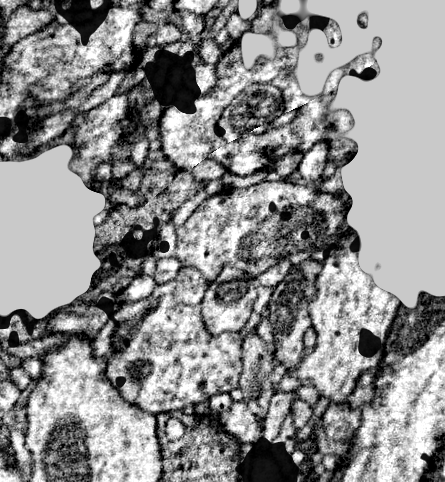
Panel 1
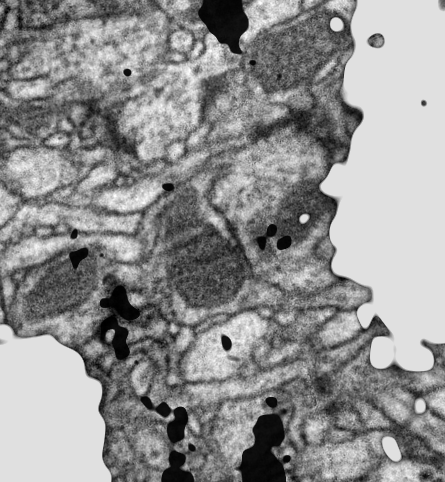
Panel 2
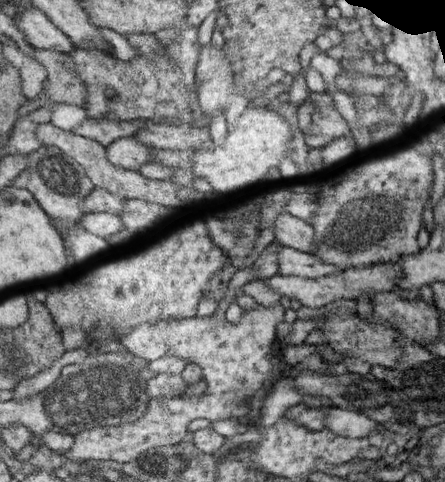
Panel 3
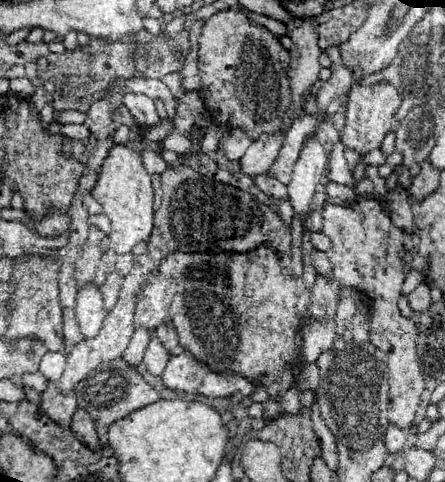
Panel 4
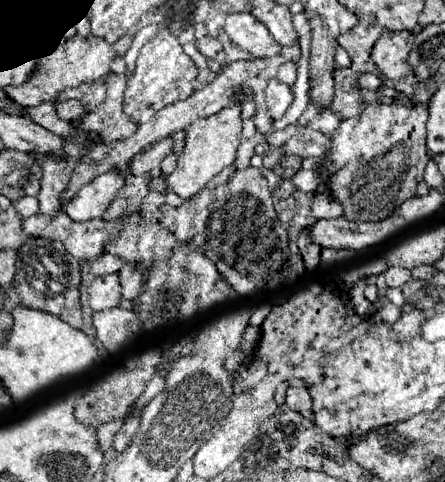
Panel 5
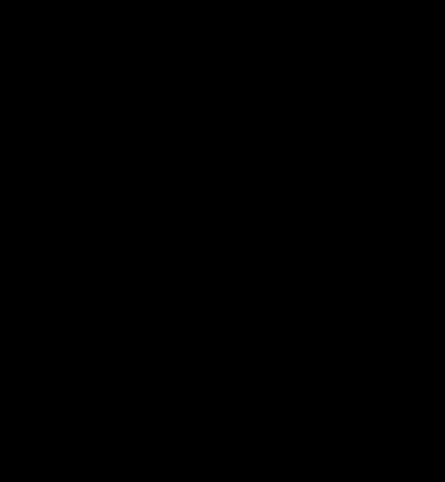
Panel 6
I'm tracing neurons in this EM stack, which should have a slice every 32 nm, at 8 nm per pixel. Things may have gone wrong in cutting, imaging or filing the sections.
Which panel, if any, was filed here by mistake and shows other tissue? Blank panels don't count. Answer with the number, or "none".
1

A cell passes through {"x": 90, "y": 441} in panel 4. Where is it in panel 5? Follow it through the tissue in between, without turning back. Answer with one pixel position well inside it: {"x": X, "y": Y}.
{"x": 6, "y": 265}

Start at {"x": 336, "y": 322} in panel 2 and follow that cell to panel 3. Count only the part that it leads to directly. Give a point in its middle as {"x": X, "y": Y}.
{"x": 128, "y": 154}

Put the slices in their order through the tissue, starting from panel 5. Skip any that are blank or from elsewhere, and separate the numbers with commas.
5, 2, 4, 3

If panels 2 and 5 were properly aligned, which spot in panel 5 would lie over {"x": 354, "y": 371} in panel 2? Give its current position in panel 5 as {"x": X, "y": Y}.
{"x": 69, "y": 156}

